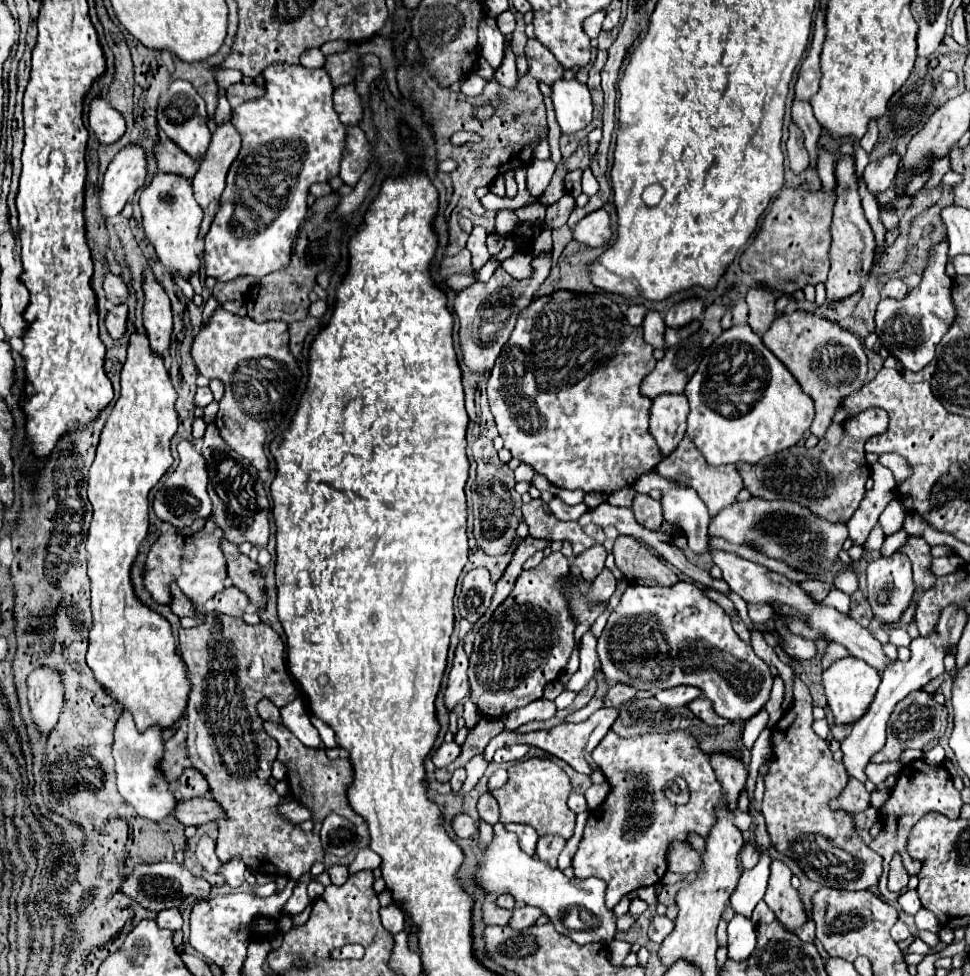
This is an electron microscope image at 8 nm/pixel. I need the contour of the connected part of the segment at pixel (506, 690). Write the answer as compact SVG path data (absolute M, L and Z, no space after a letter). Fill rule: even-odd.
M550 553L542 559L542 563L534 569L524 569L514 583L512 593L508 599L494 611L492 619L482 625L476 633L474 651L470 655L470 697L474 699L476 707L488 717L502 717L518 707L524 707L542 697L546 683L560 677L564 671L570 653L574 651L574 629L576 623L572 621L564 597L556 593L556 579L570 571L570 561L562 553Z

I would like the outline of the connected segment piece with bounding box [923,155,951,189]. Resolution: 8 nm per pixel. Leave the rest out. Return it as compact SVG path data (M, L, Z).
M946 155L940 160L937 160L931 167L931 178L923 187L925 189L932 189L941 183L942 177L951 170L950 157Z

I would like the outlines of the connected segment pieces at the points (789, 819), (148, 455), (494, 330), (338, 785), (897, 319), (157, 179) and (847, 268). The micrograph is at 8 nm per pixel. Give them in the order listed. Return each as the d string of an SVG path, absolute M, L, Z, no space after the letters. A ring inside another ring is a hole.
M794 675L794 683L792 683L792 695L794 695L794 701L792 701L790 709L784 711L784 717L776 723L778 729L772 731L772 765L768 767L768 773L764 775L766 793L764 793L764 801L762 801L760 809L764 813L772 845L780 855L794 859L798 863L798 867L804 871L804 875L810 881L820 883L822 887L840 887L840 889L850 889L850 891L870 889L880 879L882 857L878 853L874 853L860 839L850 813L844 813L842 809L834 811L830 807L830 801L836 799L844 791L844 785L848 783L846 769L842 763L834 761L832 751L828 749L828 743L814 733L814 729L812 729L812 721L814 721L812 719L812 697L810 697L808 687L796 675Z
M134 333L128 345L128 359L122 367L122 391L120 399L116 401L110 417L100 435L100 445L96 449L96 459L90 467L90 481L88 481L88 499L94 507L86 551L88 551L88 577L92 587L92 617L94 625L90 629L90 643L88 643L88 667L94 671L94 677L104 685L104 689L132 713L138 731L148 729L150 725L158 723L162 727L170 727L182 713L188 703L190 681L184 671L184 663L176 653L176 641L172 635L170 623L156 613L154 609L142 605L136 597L130 569L138 557L138 549L142 541L148 537L148 493L150 489L164 477L164 473L174 463L170 455L170 441L178 429L178 415L174 411L176 391L170 383L170 377L164 369L160 357L156 357L148 345L144 335Z
M550 255L534 257L532 267L534 267L534 275L522 281L512 279L502 267L498 267L486 283L474 281L472 285L456 293L454 315L460 319L460 329L458 329L460 349L462 349L462 359L472 373L488 373L494 367L496 357L500 355L502 347L506 345L516 325L518 313L532 303L534 293L550 273Z
M264 721L264 731L278 741L278 761L288 769L286 779L288 779L290 791L300 805L310 809L314 823L322 823L328 813L342 815L348 821L352 821L354 825L364 823L364 819L358 813L352 813L352 809L346 801L346 787L352 781L352 767L350 767L348 759L344 759L344 757L328 759L322 749L308 749L308 747L300 745L300 741L288 729L284 729L284 725L280 725L280 723Z
M944 241L928 251L920 285L912 289L908 297L894 303L890 317L884 317L888 321L882 321L882 301L876 309L876 333L880 337L882 347L892 355L896 355L900 365L910 371L920 371L934 359L936 345L940 343L942 335L948 331L954 319L954 307L950 295L952 279L946 275L946 261L948 261L948 243ZM882 325L890 325L890 327L882 327Z
M156 173L152 183L140 195L140 209L146 239L154 245L158 261L172 277L180 273L182 279L190 281L190 277L200 269L200 257L194 253L194 243L198 241L202 221L202 209L194 199L190 181L172 173Z
M842 155L834 167L836 175L836 205L832 221L832 249L830 249L830 273L826 279L828 299L844 299L860 289L860 277L868 275L874 259L874 233L862 211L862 197L858 193L858 175L852 155Z

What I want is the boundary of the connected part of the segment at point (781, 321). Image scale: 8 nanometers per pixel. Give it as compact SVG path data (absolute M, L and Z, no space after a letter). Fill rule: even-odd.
M794 311L778 315L768 331L762 335L764 345L788 367L788 371L800 381L804 393L814 399L814 421L810 425L812 435L822 437L836 413L838 401L852 391L860 389L866 379L866 353L860 341L838 323L824 319L808 311Z

